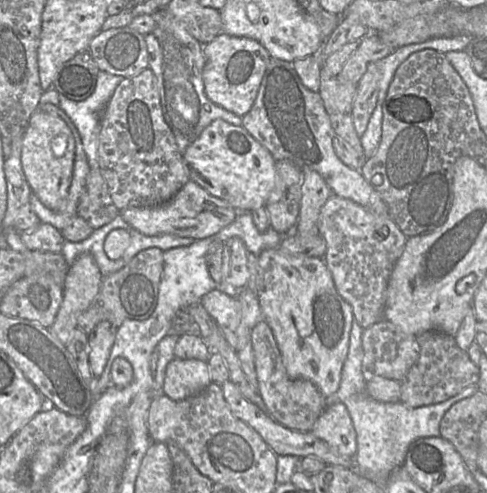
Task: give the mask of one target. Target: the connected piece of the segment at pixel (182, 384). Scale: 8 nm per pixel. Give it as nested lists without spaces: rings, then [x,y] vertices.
[[[175,357],[165,370],[161,391],[173,400],[185,400],[212,383],[206,362]]]

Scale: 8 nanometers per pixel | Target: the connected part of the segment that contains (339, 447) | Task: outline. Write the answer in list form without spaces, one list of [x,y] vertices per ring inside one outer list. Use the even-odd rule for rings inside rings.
[[[343,403],[327,406],[310,432],[342,456],[354,457],[357,451],[356,432]]]

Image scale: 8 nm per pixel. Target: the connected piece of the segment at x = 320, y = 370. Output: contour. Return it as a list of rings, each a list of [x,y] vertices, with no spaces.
[[[278,247],[263,250],[258,255],[250,254],[249,267],[251,279],[248,288],[258,298],[263,318],[275,336],[288,376],[311,381],[325,398],[334,395],[340,387],[354,316],[351,305],[338,293],[324,259],[289,254]]]

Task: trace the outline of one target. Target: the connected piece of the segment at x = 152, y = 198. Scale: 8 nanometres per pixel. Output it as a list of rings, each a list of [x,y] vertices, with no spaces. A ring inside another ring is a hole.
[[[151,69],[124,78],[115,89],[101,115],[97,160],[119,211],[162,204],[190,181],[183,152],[164,119]]]

